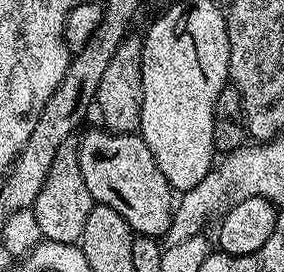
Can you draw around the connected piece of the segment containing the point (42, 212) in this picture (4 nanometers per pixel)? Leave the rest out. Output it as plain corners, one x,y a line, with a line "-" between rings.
74,140
61,143
49,167
49,175
45,175
41,195
37,195
33,206
42,236
48,241
76,244
83,236
85,219
89,219
92,204
89,187
85,187
85,179
81,176
78,144

